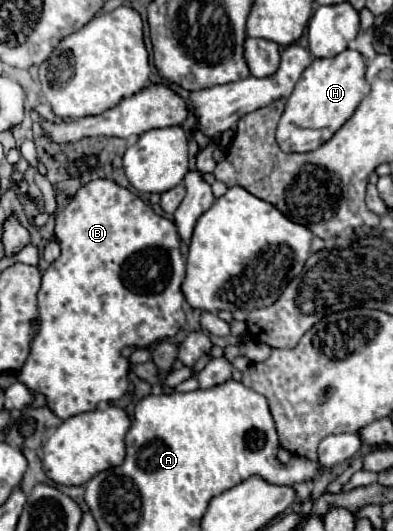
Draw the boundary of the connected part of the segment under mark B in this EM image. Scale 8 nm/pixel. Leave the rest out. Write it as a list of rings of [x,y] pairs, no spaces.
[[[97,178],[97,180],[91,180],[85,186],[81,186],[71,196],[71,200],[63,206],[63,210],[55,214],[55,238],[61,244],[61,256],[43,272],[41,290],[37,294],[37,300],[39,300],[39,334],[35,336],[33,346],[31,346],[31,354],[29,354],[29,358],[27,358],[23,370],[19,372],[17,378],[23,384],[27,384],[31,390],[41,392],[47,398],[47,406],[51,408],[51,412],[57,418],[67,420],[75,414],[95,410],[99,402],[113,402],[113,400],[119,400],[125,394],[127,372],[129,372],[129,360],[121,358],[121,350],[125,346],[149,348],[153,344],[159,344],[165,338],[173,338],[183,328],[183,324],[185,324],[185,314],[183,314],[185,298],[181,294],[181,282],[183,282],[183,276],[185,276],[185,260],[179,252],[181,240],[179,240],[175,224],[171,220],[155,214],[153,208],[147,202],[143,202],[137,194],[133,194],[131,190],[127,190],[127,188],[115,184],[113,180],[107,180],[107,178]]]

